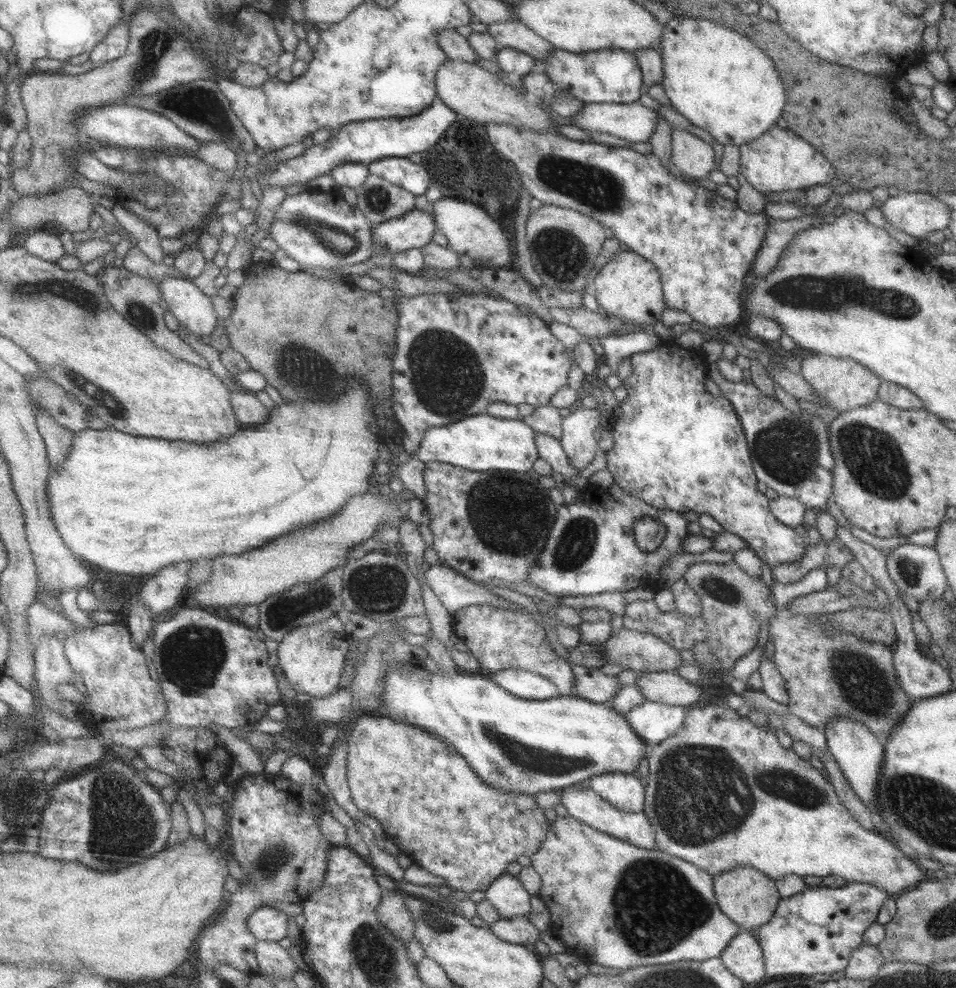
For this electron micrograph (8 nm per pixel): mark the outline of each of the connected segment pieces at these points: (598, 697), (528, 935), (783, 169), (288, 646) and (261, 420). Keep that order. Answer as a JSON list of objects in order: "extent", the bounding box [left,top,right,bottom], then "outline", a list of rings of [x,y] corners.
[{"extent":[573,664,620,703],"outline":[[[573,664],[577,685],[573,694],[597,703],[608,703],[620,688],[616,676],[604,675],[600,669]]]},{"extent":[490,916,542,945],"outline":[[[518,916],[516,918],[502,919],[500,922],[490,926],[495,930],[496,936],[502,940],[511,941],[512,943],[535,945],[540,941],[542,932],[538,930],[536,924],[530,922],[530,916]]]},{"extent":[739,124,837,195],"outline":[[[776,124],[758,138],[740,145],[739,151],[741,152],[741,173],[746,177],[746,181],[754,190],[764,195],[784,191],[798,191],[802,193],[812,188],[812,186],[828,184],[835,180],[837,176],[833,164],[829,162],[826,156],[818,151],[813,144],[798,136],[789,127],[781,128]]]},{"extent":[279,615,352,698],"outline":[[[338,615],[318,624],[294,628],[281,642],[279,664],[298,693],[326,698],[340,690],[351,639],[352,635]]]},{"extent":[233,386,272,426],"outline":[[[244,386],[233,392],[236,413],[243,425],[258,426],[268,424],[272,420],[272,411],[258,398],[256,393]]]}]

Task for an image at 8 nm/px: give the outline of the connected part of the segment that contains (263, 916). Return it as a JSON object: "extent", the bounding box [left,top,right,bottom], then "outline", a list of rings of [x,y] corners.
{"extent":[251,908,290,942],"outline":[[[262,908],[251,918],[252,932],[258,941],[278,942],[288,938],[290,915],[278,908]]]}

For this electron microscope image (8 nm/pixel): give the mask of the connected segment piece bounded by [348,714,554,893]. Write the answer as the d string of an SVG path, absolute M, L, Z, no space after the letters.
M364 714L349 739L348 760L349 781L358 806L384 826L386 834L413 862L442 877L454 891L487 892L518 856L535 855L551 833L554 819L540 808L536 795L506 792L488 784L449 742L421 726Z

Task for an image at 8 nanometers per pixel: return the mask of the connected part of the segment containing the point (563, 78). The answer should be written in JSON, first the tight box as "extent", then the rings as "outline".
{"extent":[539,47,642,104],"outline":[[[556,47],[556,52],[552,53],[545,61],[539,61],[539,70],[546,72],[549,74],[549,77],[564,90],[569,90],[571,94],[573,94],[576,98],[583,100],[588,103],[616,103],[616,104],[626,104],[630,102],[639,102],[640,96],[642,96],[642,68],[638,68],[639,61],[638,57],[635,53],[631,53],[630,51],[624,51],[621,49],[605,49],[600,51],[588,52],[588,53],[574,53],[569,52]]]}

